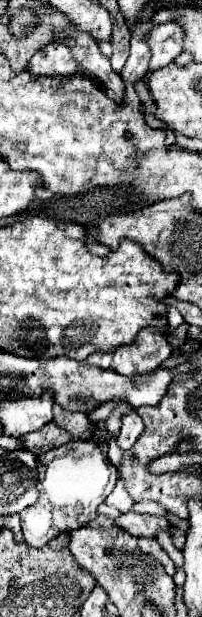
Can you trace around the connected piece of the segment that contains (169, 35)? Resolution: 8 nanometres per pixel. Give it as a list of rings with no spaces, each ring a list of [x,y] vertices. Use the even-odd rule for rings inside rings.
[[[177,22],[157,24],[153,32],[149,32],[149,46],[151,46],[151,64],[149,70],[157,70],[165,64],[171,64],[181,52],[185,42],[185,30]]]

